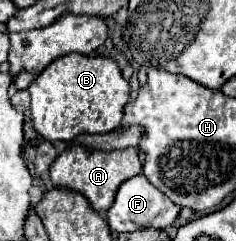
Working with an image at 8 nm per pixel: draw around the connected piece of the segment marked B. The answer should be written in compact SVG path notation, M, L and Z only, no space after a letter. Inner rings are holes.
M71 52L51 62L31 84L33 128L49 142L73 140L77 134L107 134L119 128L123 106L129 100L129 84L113 58L83 56Z

